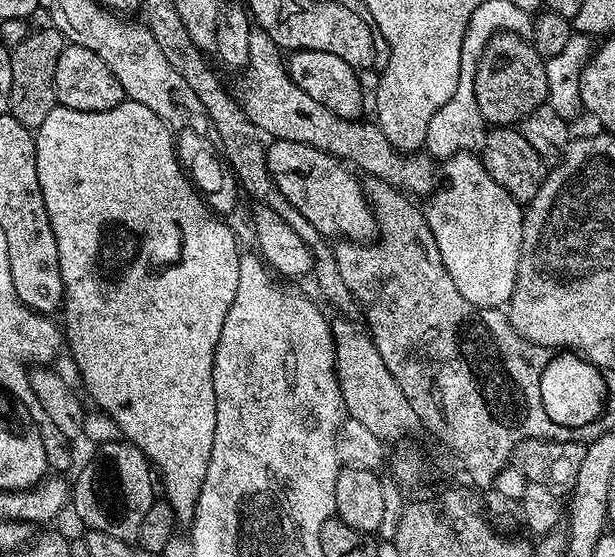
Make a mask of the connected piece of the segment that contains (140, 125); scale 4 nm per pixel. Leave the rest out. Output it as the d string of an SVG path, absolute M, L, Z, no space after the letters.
M127 99L110 111L97 113L57 107L50 111L50 115L46 115L46 119L42 119L39 129L35 130L34 140L36 174L41 197L44 200L47 228L52 230L52 238L56 241L56 261L60 265L61 287L65 289L66 279L72 285L72 289L86 287L80 289L78 293L72 293L74 301L76 297L82 301L74 309L76 315L72 321L72 329L70 330L70 323L62 323L63 332L66 334L66 349L72 352L70 360L80 372L83 388L88 388L89 395L108 412L109 419L124 432L121 434L139 447L148 458L153 470L158 474L159 484L160 481L164 484L163 500L170 503L177 522L191 522L192 516L196 513L202 483L206 479L206 467L210 467L210 451L214 447L216 426L216 396L212 374L214 351L218 343L218 335L222 331L222 323L230 311L230 303L234 303L234 291L238 291L238 263L242 256L242 249L236 246L236 237L232 234L231 227L220 222L223 220L208 208L204 198L192 184L176 155L172 133L166 127L166 123L162 123L162 119L158 119L158 115L150 111L150 107L142 107L142 103Z

